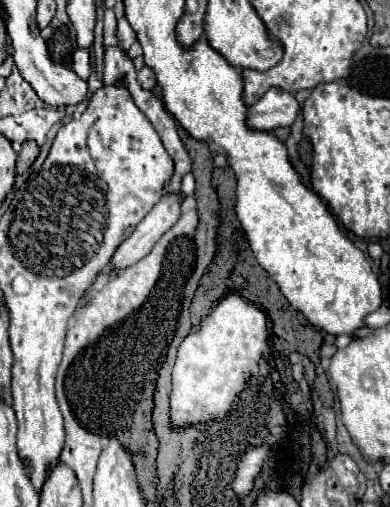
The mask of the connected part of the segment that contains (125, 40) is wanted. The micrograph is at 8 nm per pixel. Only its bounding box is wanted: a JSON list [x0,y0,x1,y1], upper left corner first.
[117,18,137,52]

